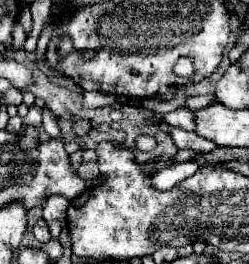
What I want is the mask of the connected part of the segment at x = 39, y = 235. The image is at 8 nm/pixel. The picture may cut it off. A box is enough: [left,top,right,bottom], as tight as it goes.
[34,219,51,243]

